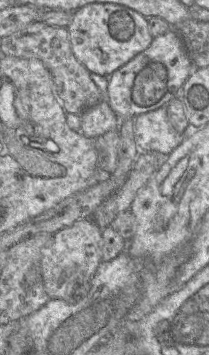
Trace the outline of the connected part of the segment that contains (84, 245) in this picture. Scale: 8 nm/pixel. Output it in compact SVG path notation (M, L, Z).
M81 219L52 235L50 243L44 248L40 266L44 289L50 299L62 299L74 303L74 292L81 287L81 292L90 291L91 280L101 263L102 236L101 228L92 219Z

